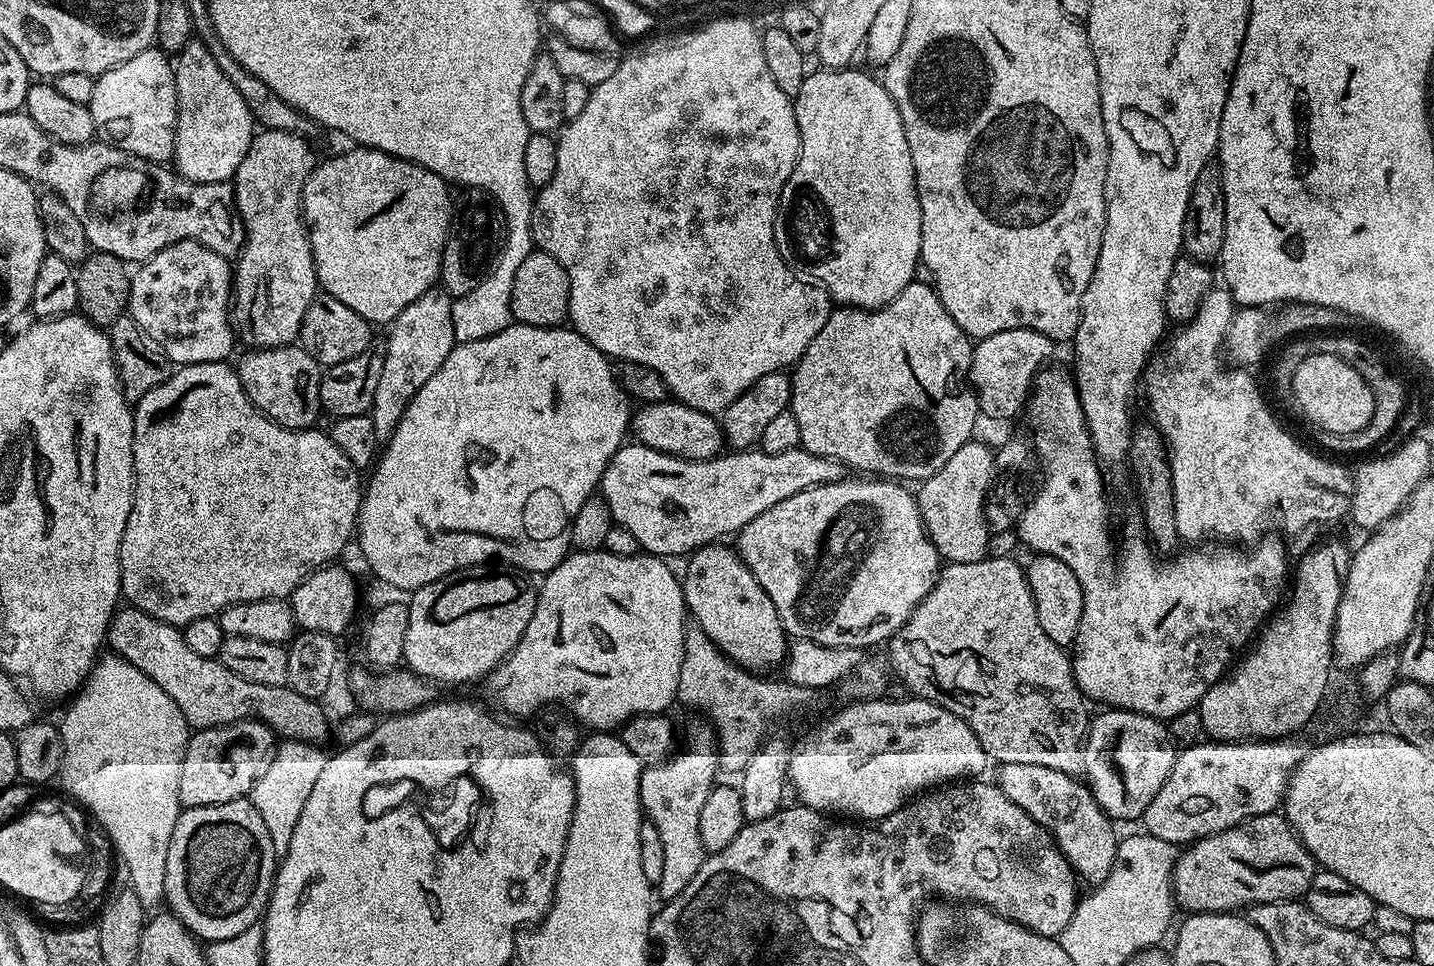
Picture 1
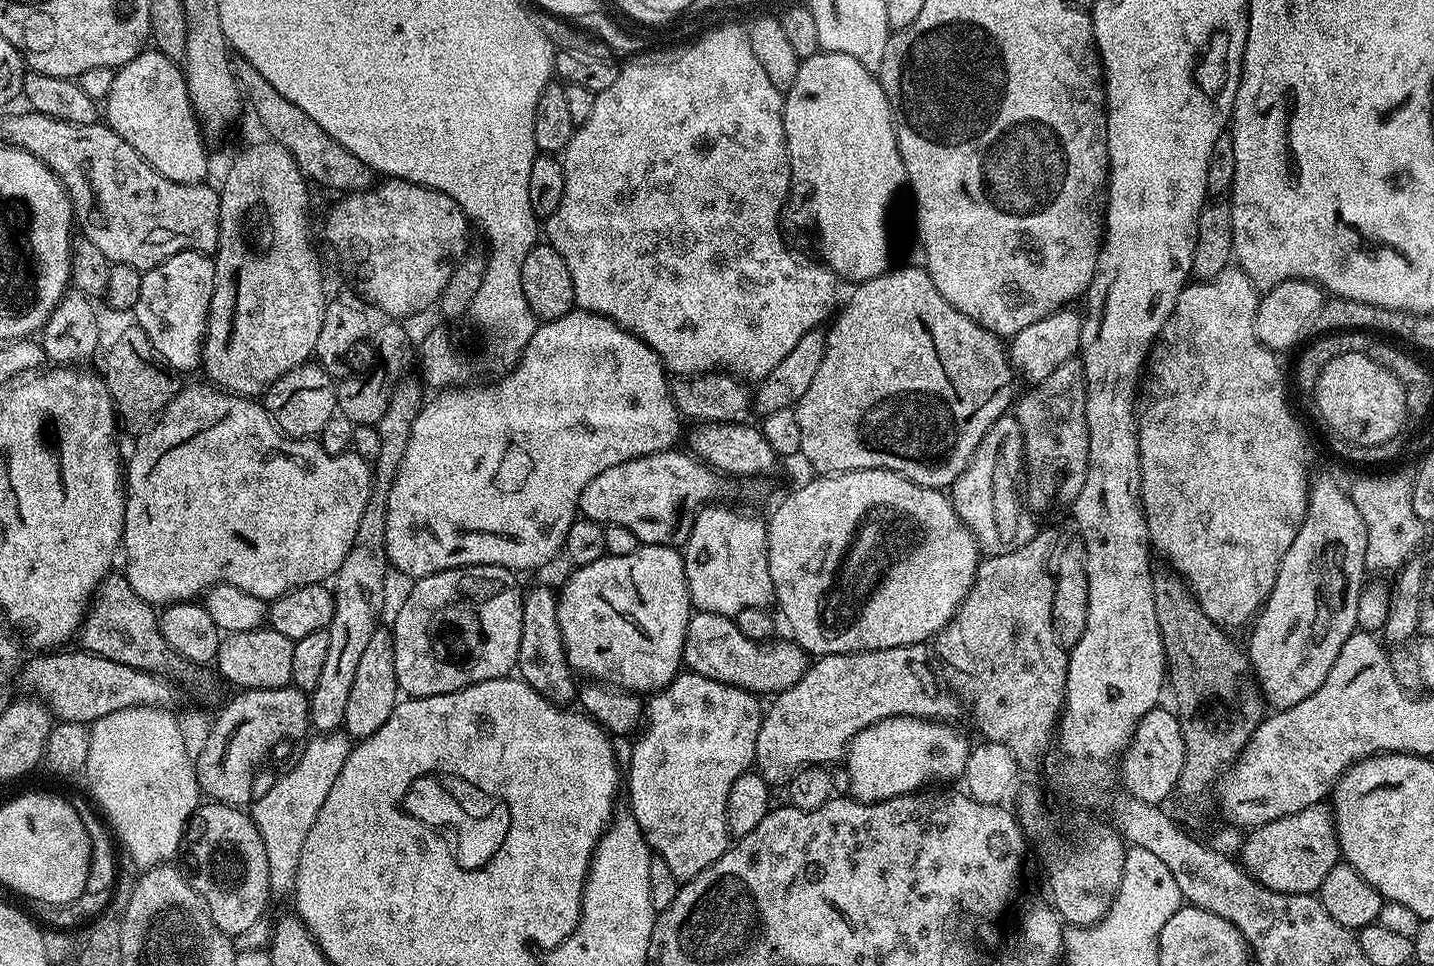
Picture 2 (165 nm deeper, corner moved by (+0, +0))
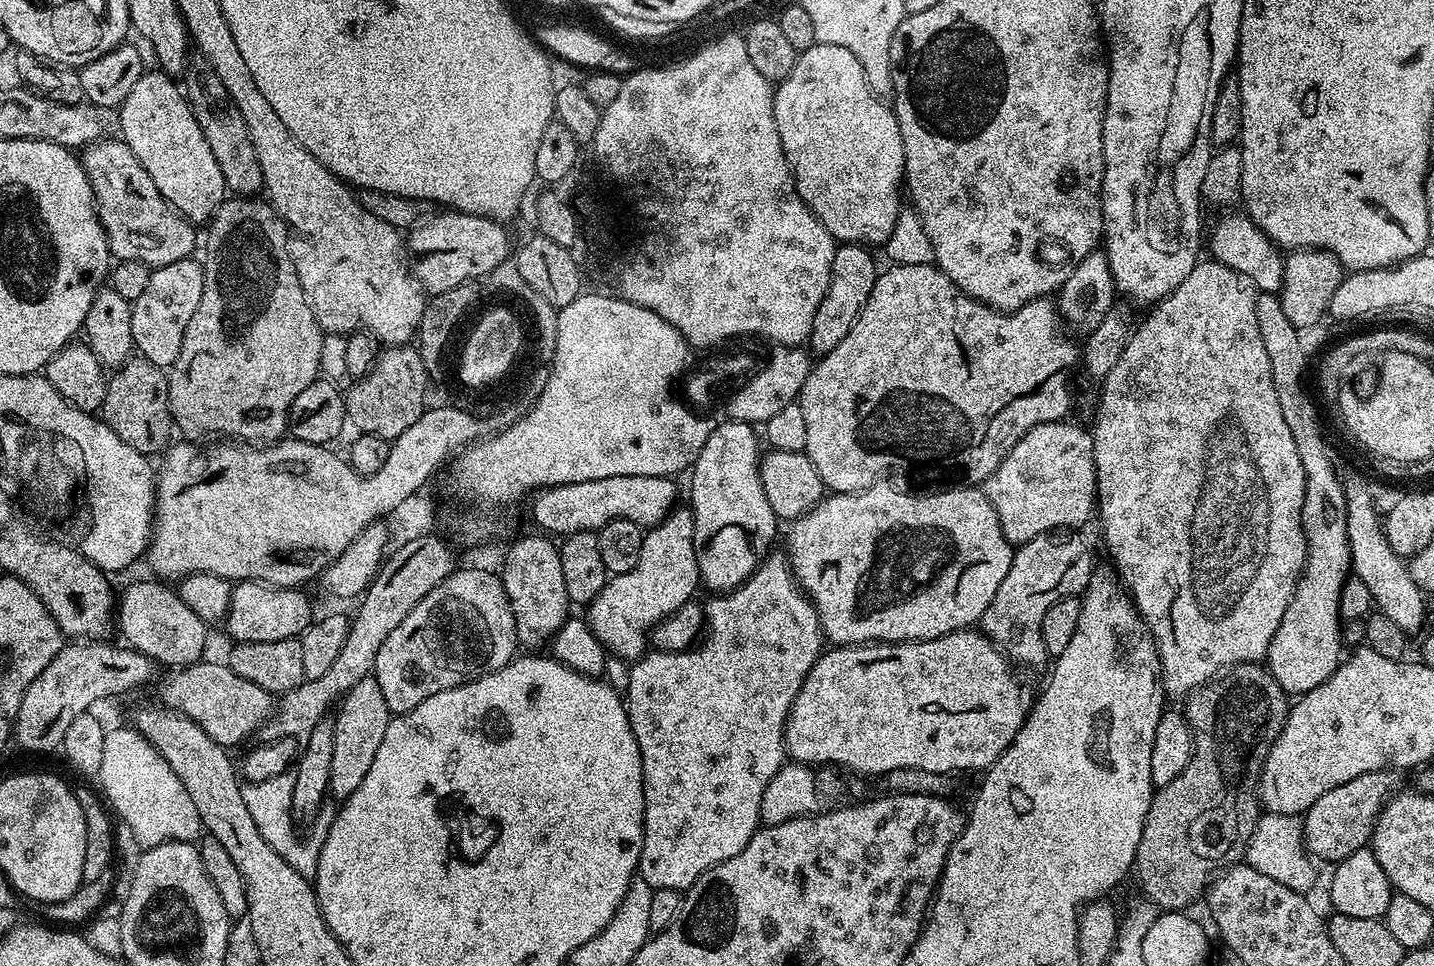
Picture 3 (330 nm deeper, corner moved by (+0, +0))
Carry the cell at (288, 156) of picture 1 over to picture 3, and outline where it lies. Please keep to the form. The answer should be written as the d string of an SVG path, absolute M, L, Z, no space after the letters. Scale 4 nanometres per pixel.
M225 198L212 215L208 228L208 245L204 248L202 263L204 266L204 285L202 286L202 302L198 302L198 310L194 310L194 318L190 318L190 326L186 326L186 334L182 338L182 350L178 354L174 367L168 372L168 406L175 427L180 428L188 436L208 436L211 432L221 432L224 438L239 438L244 442L275 442L285 435L288 427L288 407L320 376L320 355L325 333L316 321L316 311L302 290L302 282L298 282L298 274L294 270L294 262L288 249L288 225L281 216L269 214L264 216L264 208L256 198Z

